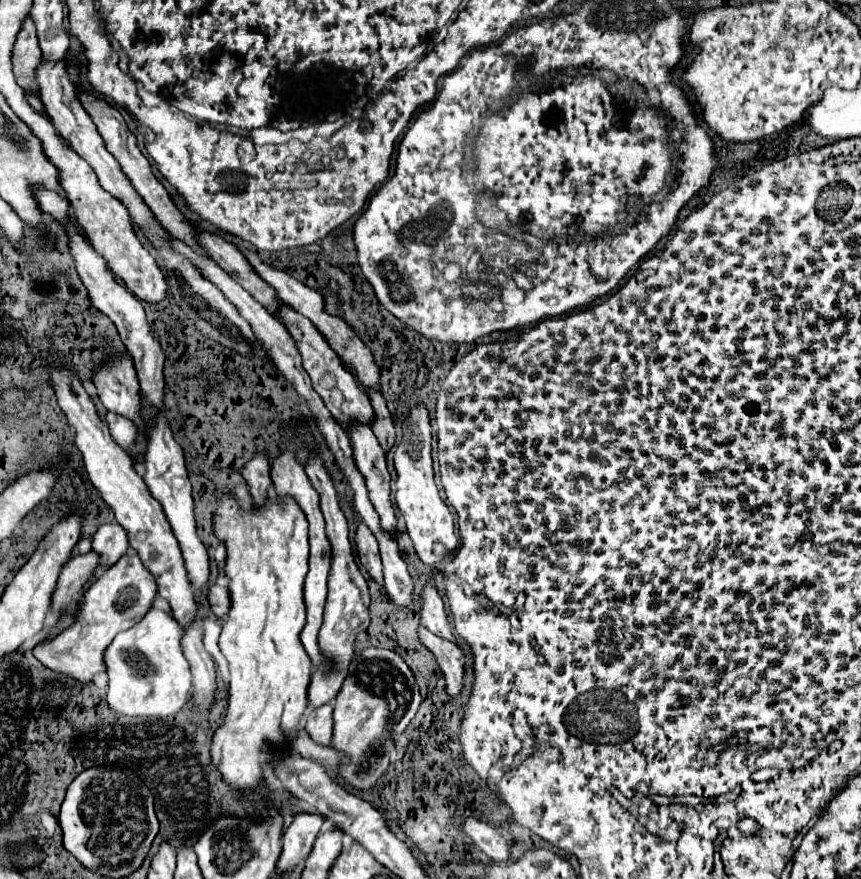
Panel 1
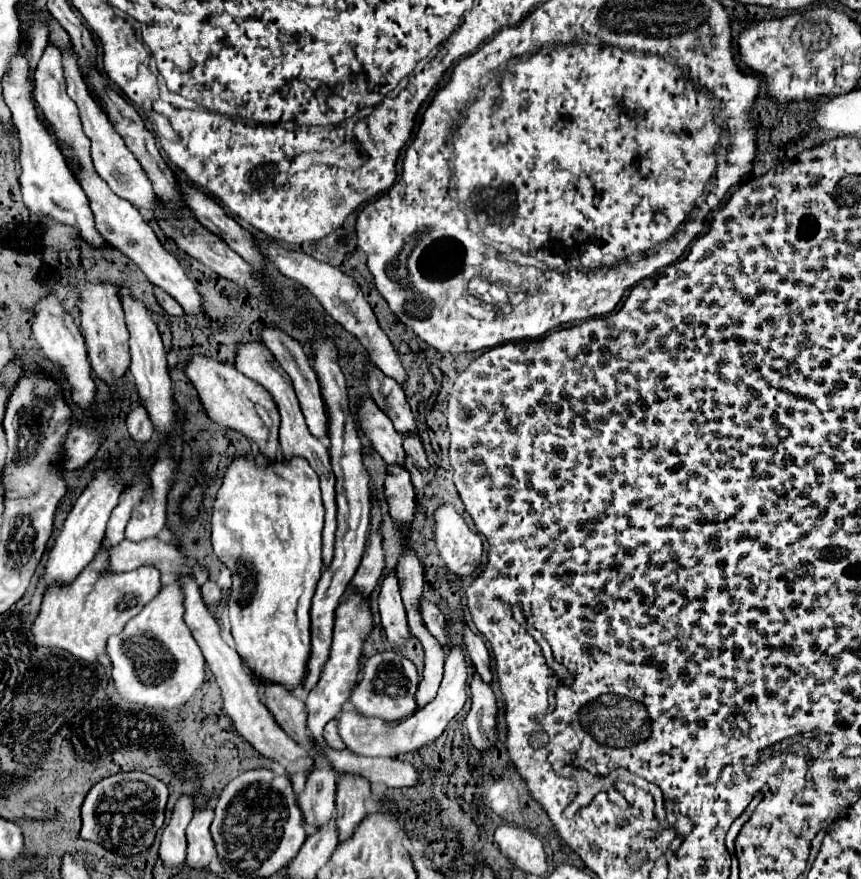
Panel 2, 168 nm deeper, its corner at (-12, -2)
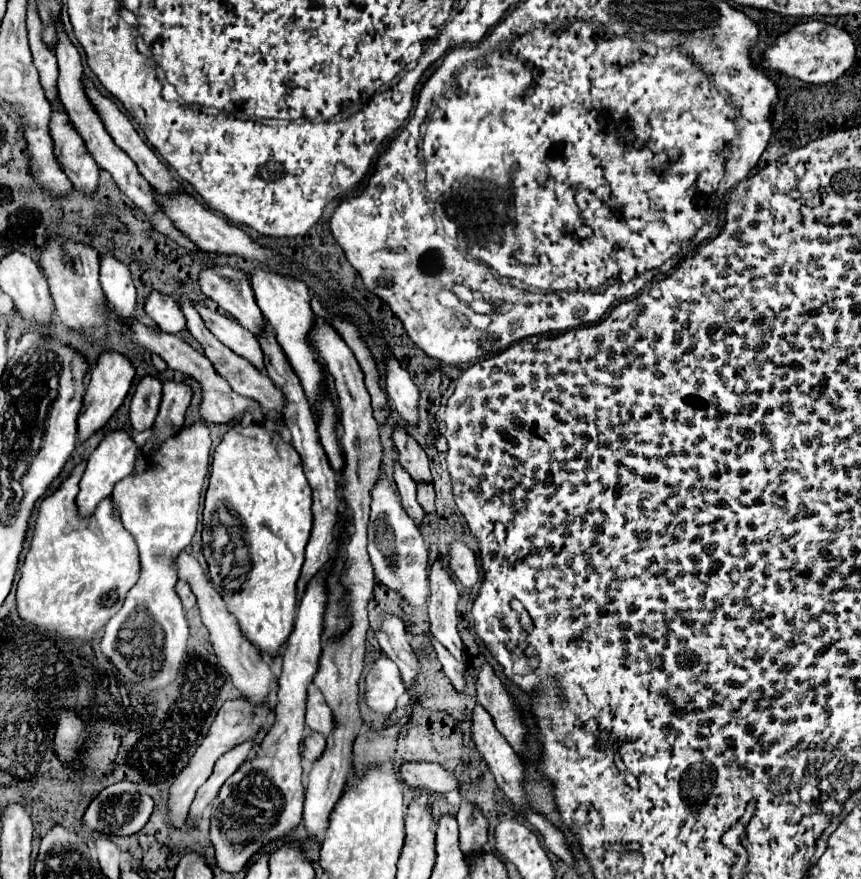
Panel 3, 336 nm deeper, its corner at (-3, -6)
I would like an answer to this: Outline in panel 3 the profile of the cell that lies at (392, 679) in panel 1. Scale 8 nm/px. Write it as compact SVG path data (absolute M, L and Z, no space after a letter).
M379 658L373 670L367 674L367 704L377 712L393 712L397 698L405 692L405 684L399 676L399 668L389 658Z

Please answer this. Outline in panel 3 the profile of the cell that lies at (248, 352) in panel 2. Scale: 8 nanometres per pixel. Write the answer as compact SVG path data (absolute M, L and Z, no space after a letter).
M191 302L191 304L199 312L201 320L207 324L207 328L215 334L215 338L219 338L235 354L251 360L251 364L255 364L259 370L263 368L263 350L259 348L257 338L251 332L247 332L247 328L243 328L239 322L235 322L233 316L211 310L199 302Z

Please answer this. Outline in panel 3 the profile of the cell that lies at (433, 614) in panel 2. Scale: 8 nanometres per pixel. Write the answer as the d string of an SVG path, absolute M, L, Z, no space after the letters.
M431 636L431 644L433 644L433 650L437 652L437 658L439 658L439 662L443 664L443 672L445 672L447 678L451 680L455 692L463 692L463 690L465 690L465 684L467 684L465 678L463 678L463 672L465 672L463 664L457 662L457 660L449 654L449 650L447 650L443 644L439 644L433 636Z

